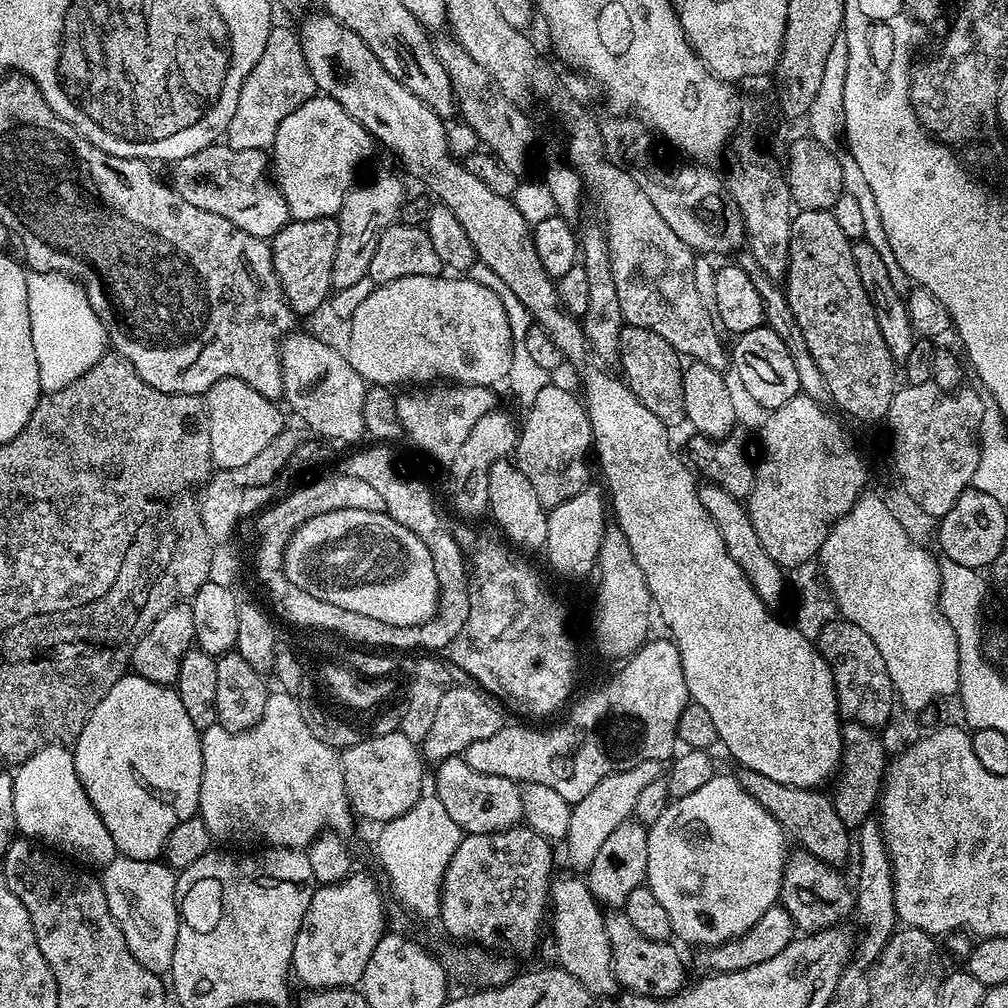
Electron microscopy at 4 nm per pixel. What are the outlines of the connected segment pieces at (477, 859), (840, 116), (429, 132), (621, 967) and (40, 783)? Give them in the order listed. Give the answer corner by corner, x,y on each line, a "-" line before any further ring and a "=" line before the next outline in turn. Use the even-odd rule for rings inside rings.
517,826
507,828
501,832
491,832
490,834
474,834
473,836
465,835
461,839
458,850
454,850
454,858
450,858
450,864
446,866
446,874
442,878
442,886
440,887
440,915
439,923
444,923
444,928
456,940
481,940
483,947
488,950
496,950
492,948
501,948
504,952
513,952
516,956
528,955
536,946
538,940
538,932
540,930
540,922
545,921
546,905
550,900
550,883
554,878
552,872
552,848
553,845
542,834
538,834
527,826
=
838,39
834,42
834,47
826,57
826,66
822,69
822,79
818,85
818,93
815,94
814,100
810,104
810,110
806,117
806,123
808,123
810,128
808,132
812,139
821,143
822,146
826,147
826,150
834,153
838,158
838,163
842,165
844,190
855,198
862,210
864,223
863,240
870,242
870,246
874,246
875,252
882,257
882,262
886,265
886,271
890,274
890,282
894,282
896,289
904,294
910,288
908,275
904,273
902,266
898,266
898,258
894,258
894,250
890,250
890,238
886,238
886,230
882,230
882,217
878,214
878,206
875,202
874,194
870,190
870,186
867,185
866,178
862,175
862,170
858,170
858,162
854,162
854,158
842,143
842,131
845,122
843,91
845,90
847,61
848,51
846,46
843,39
=
323,10
314,12
303,17
304,25
298,28
298,35
302,54
306,58
306,66
310,66
310,74
314,78
317,89
323,95
334,98
334,102
338,102
338,106
342,106
342,110
346,110
346,114
354,118
354,122
361,124
371,134
377,145
385,144
404,163
404,168
410,175
417,176
418,179
428,183
427,191
433,197
436,195
435,199
447,206
450,214
458,218
458,222
462,222
462,230
466,230
470,242
474,242
477,261
490,266
506,282
506,286
510,286
510,290
518,294
518,300
522,302
522,306
526,306
533,321
541,328
545,328
550,338
554,338
554,344
558,346
560,355
565,361
589,359
590,349
583,323
560,305
556,293
556,280
550,274
546,274
542,262
538,262
538,250
534,250
532,228
526,222
526,218
518,214
518,206
514,206
509,197
494,194
494,190
490,190
486,182
474,178
474,174
470,174
467,166
448,151
445,121
442,117
434,110
430,110
430,106
426,106
422,98
410,94
410,90
406,90
406,86
402,86
402,82
398,82
398,78
394,78
394,74
390,74
390,70
386,70
386,66
382,66
382,62
378,62
374,54
370,54
370,46
366,46
366,42
362,42
362,38
354,34
354,30
342,26
=
612,910
604,917
606,938
610,940
612,969
616,983
621,989
636,992
640,996
672,996
686,987
684,980
684,960
675,948
675,943
651,940
638,934
630,926
630,918
622,910
=
63,744
46,746
38,750
38,754
26,758
15,769
12,781
16,830
21,837
39,842
49,849
57,848
52,850
57,853
65,852
60,853
65,857
73,856
68,857
73,861
81,860
76,861
81,865
103,870
118,855
114,838
110,838
106,822
98,818
98,810
94,810
82,782
78,779
72,754
73,749

